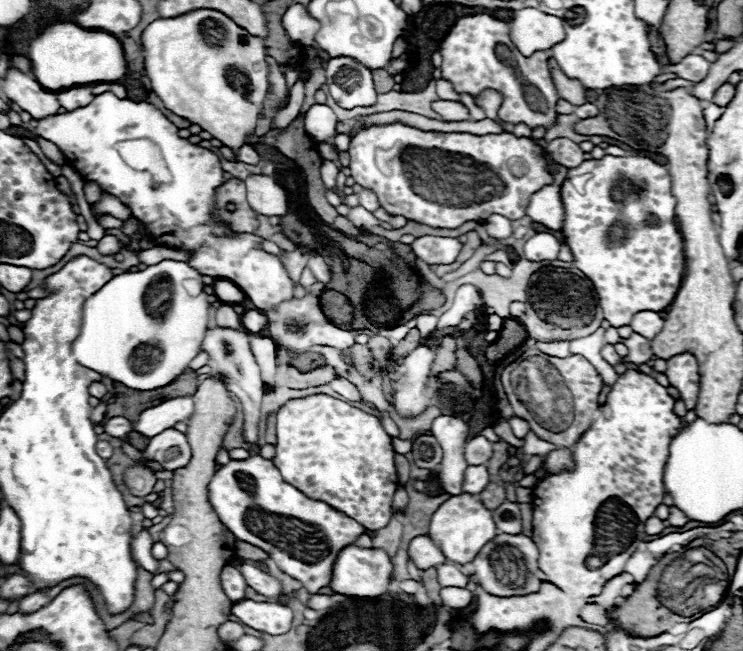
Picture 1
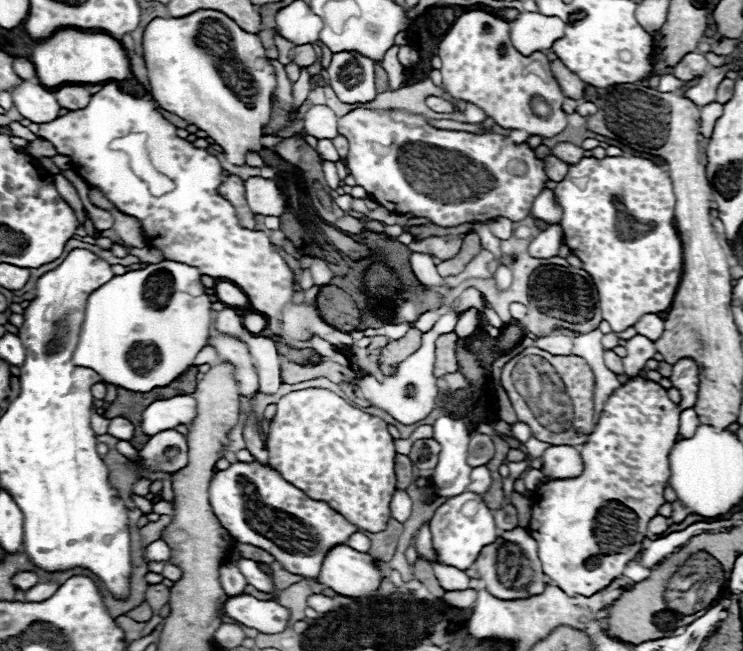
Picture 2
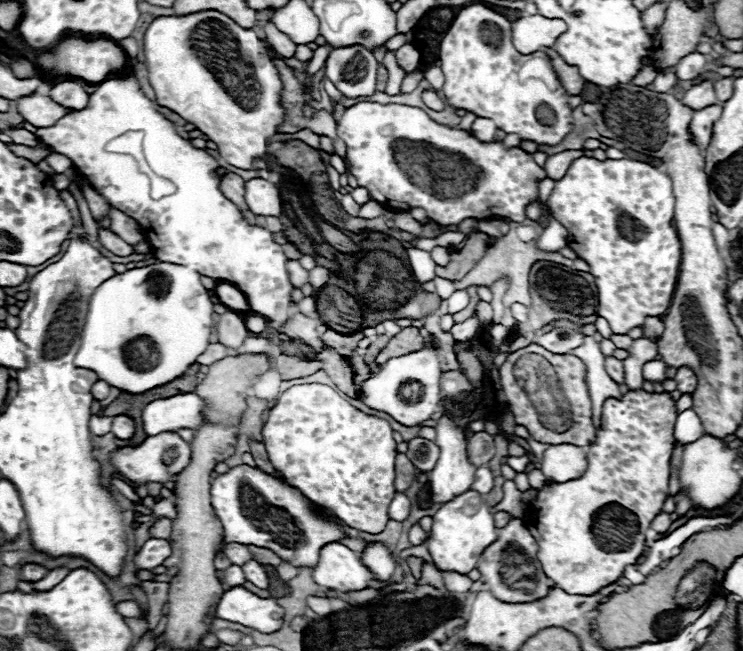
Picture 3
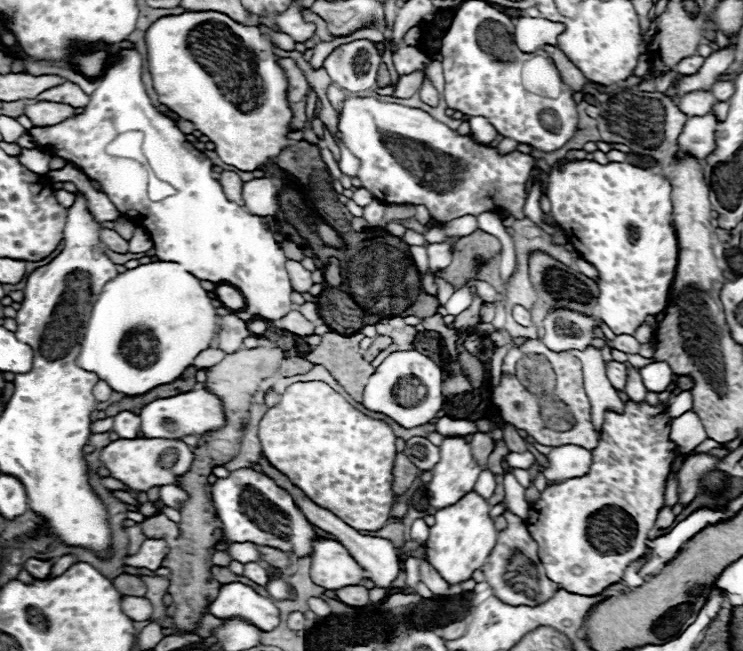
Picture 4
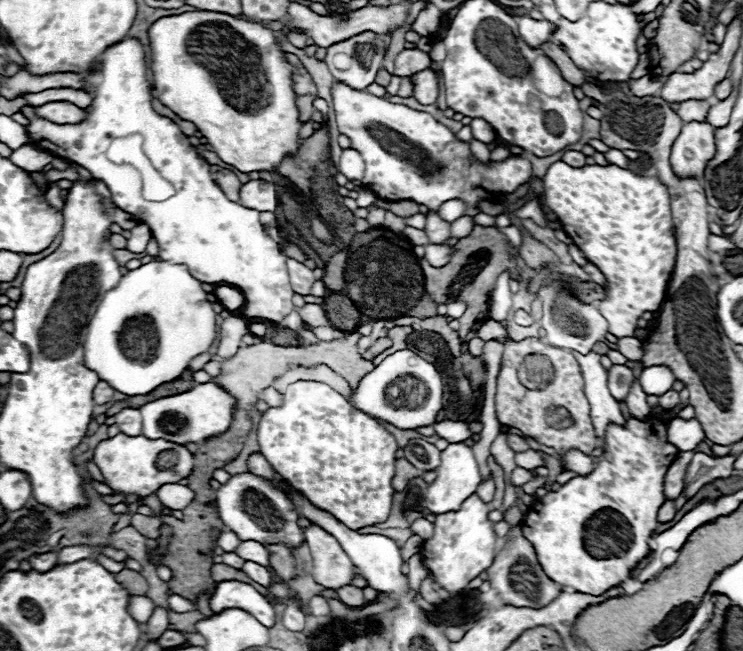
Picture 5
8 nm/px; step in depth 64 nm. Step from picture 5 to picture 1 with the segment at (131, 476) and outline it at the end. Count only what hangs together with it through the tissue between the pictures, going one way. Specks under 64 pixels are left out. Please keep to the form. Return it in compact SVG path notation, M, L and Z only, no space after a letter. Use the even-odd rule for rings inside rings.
M168 428L158 436L150 438L150 444L144 452L148 458L156 460L164 470L184 468L192 458L186 434L176 428Z

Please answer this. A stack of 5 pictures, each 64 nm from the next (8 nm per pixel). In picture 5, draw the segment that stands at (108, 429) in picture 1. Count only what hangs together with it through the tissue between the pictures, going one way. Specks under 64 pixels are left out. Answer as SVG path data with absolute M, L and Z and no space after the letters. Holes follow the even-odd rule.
M124 408L116 416L116 426L120 428L122 434L126 436L140 436L142 434L142 416L134 408Z

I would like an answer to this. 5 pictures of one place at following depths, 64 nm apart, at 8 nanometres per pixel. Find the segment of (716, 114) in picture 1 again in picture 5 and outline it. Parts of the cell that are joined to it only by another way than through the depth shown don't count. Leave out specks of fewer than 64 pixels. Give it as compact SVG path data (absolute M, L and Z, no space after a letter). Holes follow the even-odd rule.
M686 122L680 130L680 136L674 140L670 164L678 176L698 176L714 156L714 128L704 122Z

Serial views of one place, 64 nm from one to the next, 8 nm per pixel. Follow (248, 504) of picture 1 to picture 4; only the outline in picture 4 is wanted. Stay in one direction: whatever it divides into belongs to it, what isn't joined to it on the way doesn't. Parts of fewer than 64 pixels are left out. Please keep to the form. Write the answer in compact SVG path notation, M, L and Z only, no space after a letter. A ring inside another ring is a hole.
M240 468L230 472L226 478L218 478L212 484L212 502L228 542L252 542L258 546L272 546L282 552L292 552L296 556L310 556L312 538L328 538L326 532L320 534L320 530L306 520L284 488L252 468Z

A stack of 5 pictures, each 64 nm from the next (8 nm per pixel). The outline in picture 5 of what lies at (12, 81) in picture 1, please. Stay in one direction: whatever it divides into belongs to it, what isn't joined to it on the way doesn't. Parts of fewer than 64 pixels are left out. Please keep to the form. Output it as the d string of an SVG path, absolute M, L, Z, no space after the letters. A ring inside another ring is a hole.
M48 102L42 106L36 106L36 116L42 116L46 120L52 120L54 124L76 124L82 122L88 114L86 110L70 104L70 102Z

